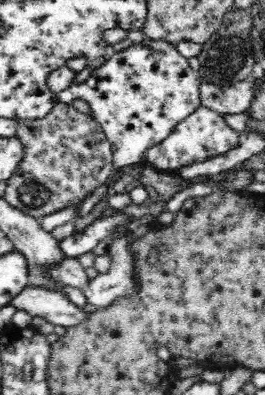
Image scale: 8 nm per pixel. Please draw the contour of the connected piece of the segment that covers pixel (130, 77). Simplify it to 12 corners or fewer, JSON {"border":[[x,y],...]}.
{"border":[[144,37],[58,95],[89,104],[115,183],[201,107],[201,80]]}

